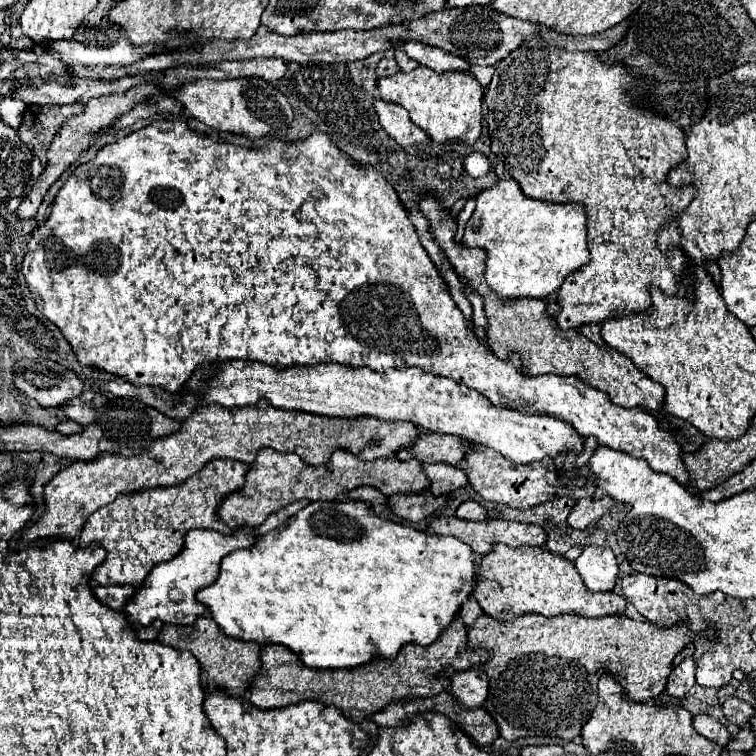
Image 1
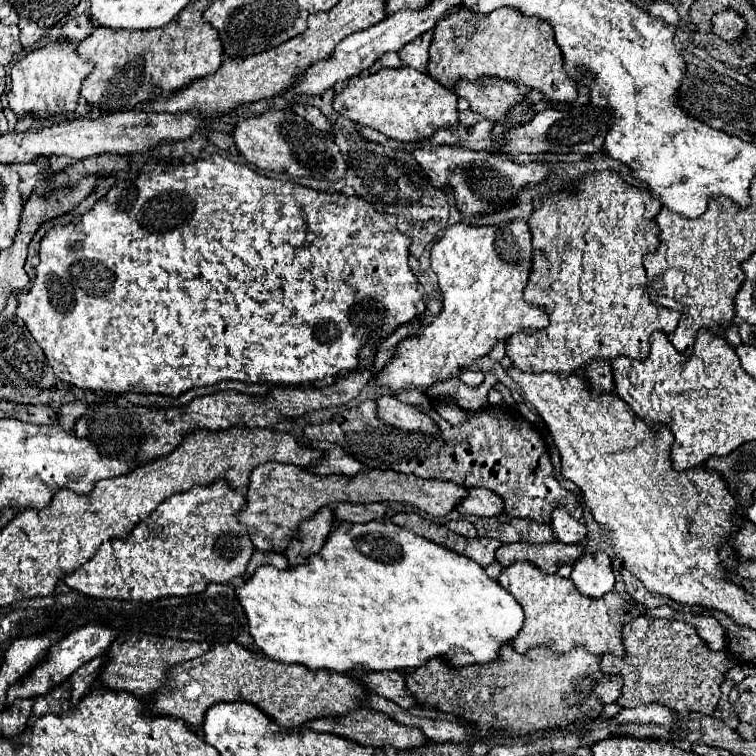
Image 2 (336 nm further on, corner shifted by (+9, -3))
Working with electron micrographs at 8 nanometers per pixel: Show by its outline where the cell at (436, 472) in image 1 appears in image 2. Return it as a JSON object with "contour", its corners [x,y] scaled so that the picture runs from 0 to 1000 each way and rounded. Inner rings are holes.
{"contour":[[[620,647],[620,655],[604,668],[610,681],[631,681],[631,684],[657,684],[665,681],[665,663],[657,652],[647,647]]]}

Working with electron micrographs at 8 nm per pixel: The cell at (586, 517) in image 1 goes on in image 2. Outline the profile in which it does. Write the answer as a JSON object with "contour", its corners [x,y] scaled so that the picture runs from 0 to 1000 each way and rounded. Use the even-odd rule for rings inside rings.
{"contour":[[[745,671],[731,673],[729,702],[731,702],[737,716],[755,718],[755,721],[758,718],[769,718],[774,713],[774,705],[776,705],[776,700],[763,687],[758,687]]]}

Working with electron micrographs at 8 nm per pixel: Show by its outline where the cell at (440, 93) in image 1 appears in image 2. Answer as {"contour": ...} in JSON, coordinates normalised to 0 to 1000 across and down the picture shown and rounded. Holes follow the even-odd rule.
{"contour":[[[541,89],[504,91],[483,102],[464,102],[454,120],[446,123],[440,144],[459,157],[493,168],[509,181],[530,189],[560,187],[578,171],[607,163],[604,126],[573,107],[573,102],[565,97],[554,97],[552,91]]]}

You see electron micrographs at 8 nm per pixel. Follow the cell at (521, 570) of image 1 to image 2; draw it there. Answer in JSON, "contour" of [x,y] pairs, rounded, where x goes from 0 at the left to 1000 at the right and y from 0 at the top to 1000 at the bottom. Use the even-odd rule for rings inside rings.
{"contour":[[[681,745],[663,755],[660,774],[668,776],[692,803],[694,827],[679,845],[684,864],[697,864],[708,856],[724,856],[731,864],[753,864],[761,856],[774,856],[779,864],[798,869],[803,864],[827,869],[821,832],[845,811],[819,784],[808,782],[795,792],[769,787],[755,766],[742,761],[724,761],[700,745]]]}

